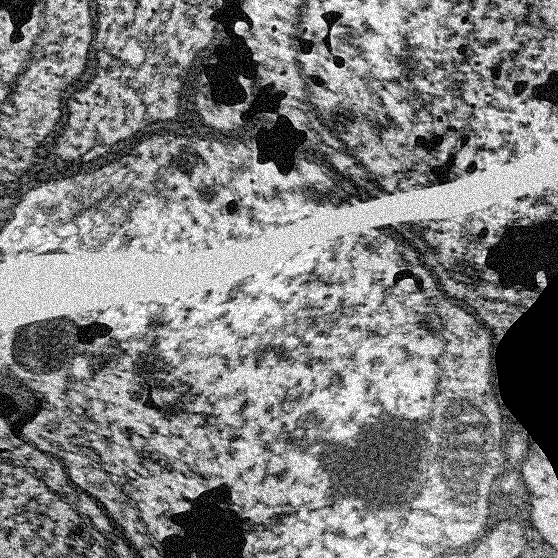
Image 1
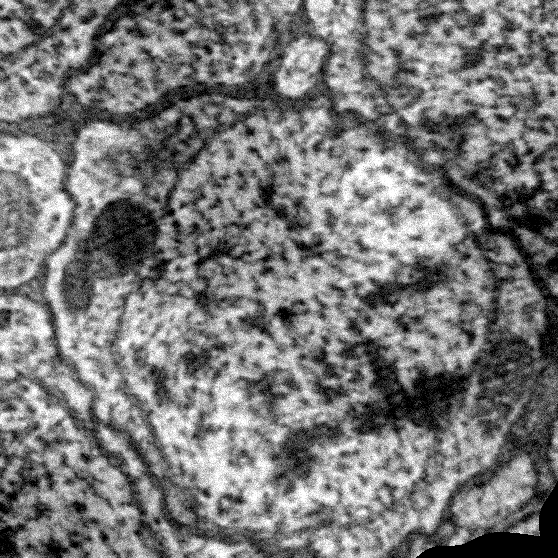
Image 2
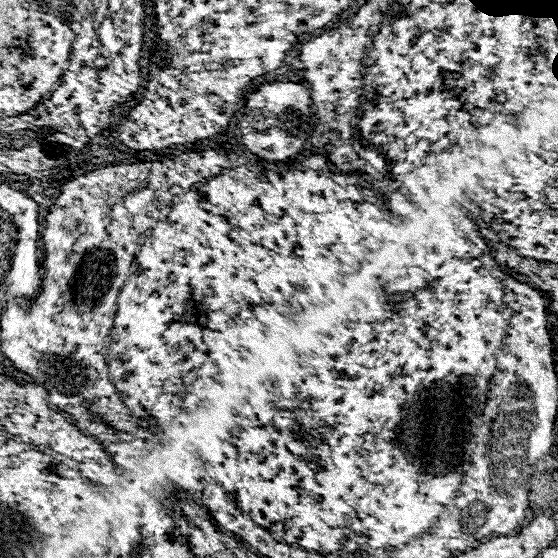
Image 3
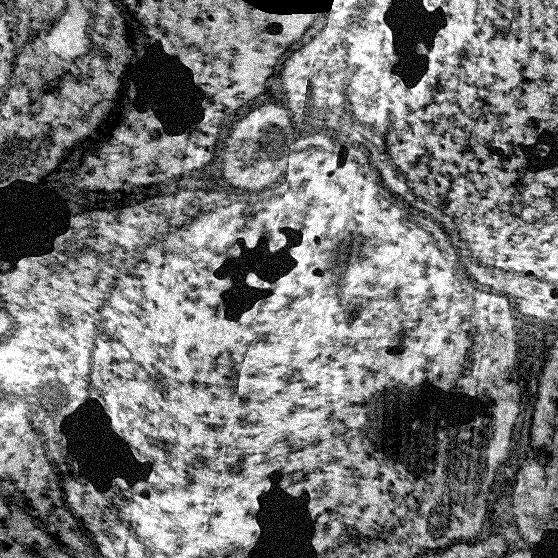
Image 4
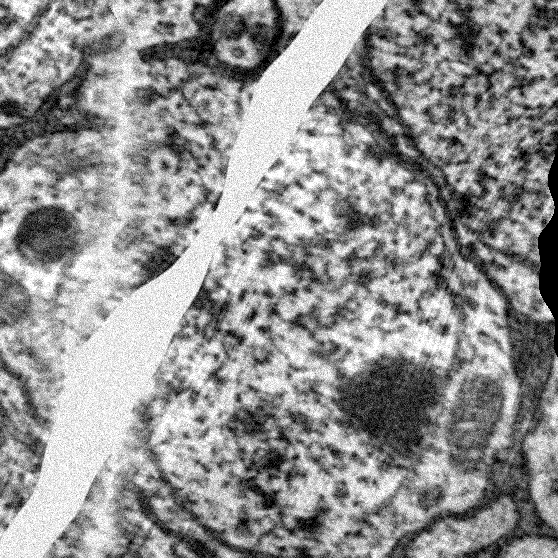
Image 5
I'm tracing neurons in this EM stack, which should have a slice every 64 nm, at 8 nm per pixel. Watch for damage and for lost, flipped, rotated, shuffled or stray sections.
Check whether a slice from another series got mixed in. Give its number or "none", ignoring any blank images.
none

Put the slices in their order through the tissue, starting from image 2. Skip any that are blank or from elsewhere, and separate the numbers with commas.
2, 1, 5, 3, 4

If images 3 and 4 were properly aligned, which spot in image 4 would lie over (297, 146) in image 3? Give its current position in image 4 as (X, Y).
(280, 169)

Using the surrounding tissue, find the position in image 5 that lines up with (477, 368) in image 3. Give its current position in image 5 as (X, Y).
(434, 360)

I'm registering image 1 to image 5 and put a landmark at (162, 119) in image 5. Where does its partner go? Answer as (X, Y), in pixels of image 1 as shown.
(146, 165)

